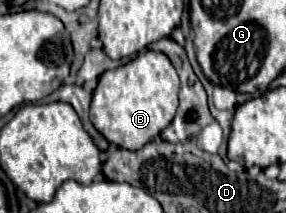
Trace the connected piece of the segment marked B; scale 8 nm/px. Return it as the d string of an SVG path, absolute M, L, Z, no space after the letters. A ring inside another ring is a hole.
M142 50L128 64L106 70L92 94L90 120L102 136L128 150L138 150L158 136L174 118L178 108L178 74L166 54Z

